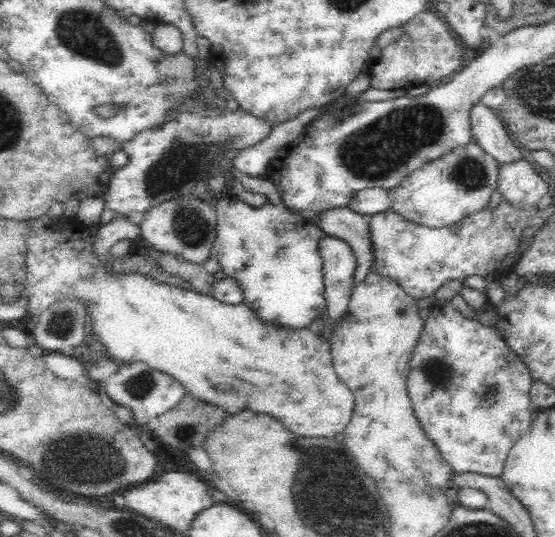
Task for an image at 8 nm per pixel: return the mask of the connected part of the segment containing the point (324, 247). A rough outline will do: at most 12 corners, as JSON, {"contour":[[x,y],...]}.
{"contour":[[333,236],[321,240],[329,318],[349,310],[357,262]]}

